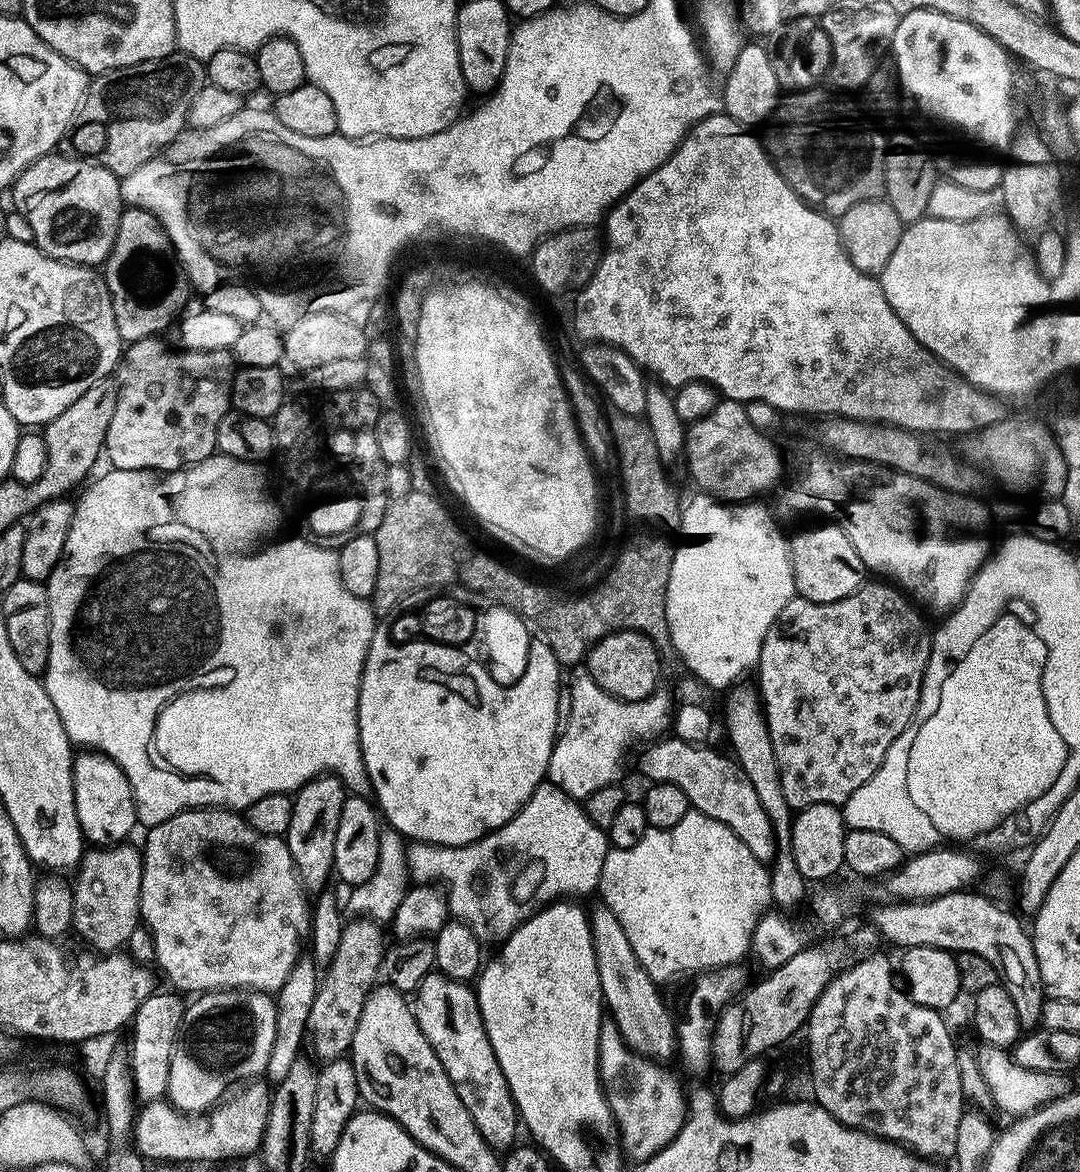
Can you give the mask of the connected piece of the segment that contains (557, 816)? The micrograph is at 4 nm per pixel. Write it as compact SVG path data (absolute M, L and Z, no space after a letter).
M544 782L514 814L514 818L482 839L462 847L443 847L415 841L406 848L406 860L409 877L415 883L427 885L437 882L444 885L449 915L470 926L480 942L488 945L506 942L524 921L531 920L553 902L595 893L609 847L605 829L595 825L573 797L555 784Z

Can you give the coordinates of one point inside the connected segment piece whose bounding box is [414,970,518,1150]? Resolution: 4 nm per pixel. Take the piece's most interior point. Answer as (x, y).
(447, 1011)

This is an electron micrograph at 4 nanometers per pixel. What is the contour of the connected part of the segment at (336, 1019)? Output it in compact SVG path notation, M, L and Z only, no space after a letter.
M352 918L345 923L344 931L340 933L336 956L327 965L325 978L323 975L317 985L314 1006L308 1019L308 1040L321 1059L319 1061L341 1059L352 1047L365 998L382 972L386 955L383 930L374 920Z

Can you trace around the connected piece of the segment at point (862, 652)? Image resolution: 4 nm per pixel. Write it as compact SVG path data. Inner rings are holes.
M865 582L857 592L850 594L850 598L842 598L838 602L819 604L803 598L791 600L782 610L776 625L766 634L765 641L762 642L758 663L758 671L760 670L758 693L760 702L763 704L766 726L769 728L773 742L774 754L777 756L782 790L785 791L786 802L793 810L799 810L811 804L843 806L850 798L850 794L854 794L854 790L858 790L858 786L862 786L866 782L870 782L870 778L874 778L878 766L882 766L882 762L886 758L886 750L890 750L893 742L912 723L918 711L918 705L921 703L920 683L924 681L924 675L930 662L933 633L930 628L928 632L928 624L924 621L923 614L920 613L923 611L899 588L888 582L872 583Z

